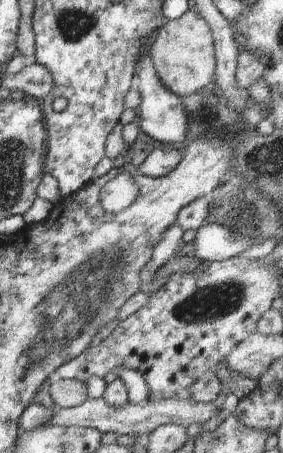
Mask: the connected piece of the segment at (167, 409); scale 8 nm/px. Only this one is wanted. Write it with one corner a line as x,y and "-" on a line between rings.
102,398
87,399
83,404
76,407
56,407
55,412
46,420
47,425
58,427
91,427
100,433
116,432
122,434
151,434
158,426
173,423
188,427
195,422
205,422
213,418
221,410
215,409
213,403
194,403
181,399
167,399
158,403
149,403
147,400
141,404
127,403
122,407
112,407

